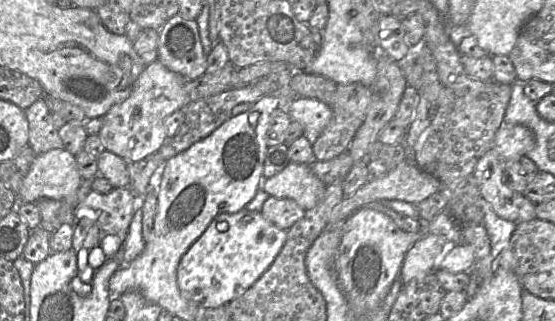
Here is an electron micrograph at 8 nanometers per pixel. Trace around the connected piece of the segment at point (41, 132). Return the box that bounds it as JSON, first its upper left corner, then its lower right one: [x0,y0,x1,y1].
[24,98,63,154]

